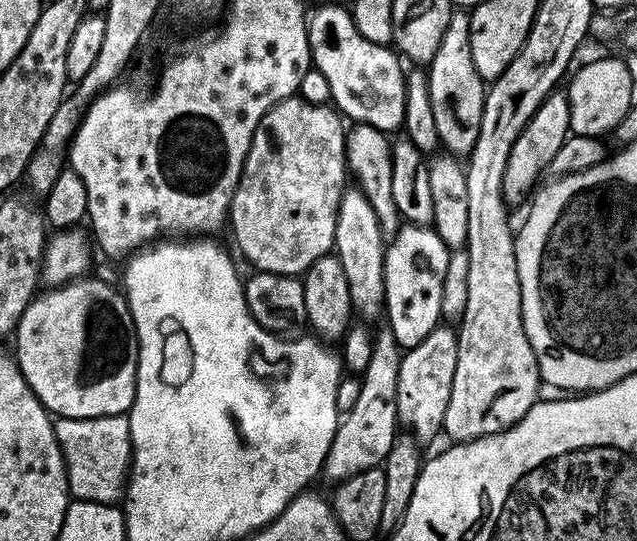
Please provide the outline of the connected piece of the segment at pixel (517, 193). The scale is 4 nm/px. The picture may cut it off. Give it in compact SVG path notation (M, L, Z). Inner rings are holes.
M556 91L544 99L541 107L529 119L529 123L517 135L517 143L513 143L513 151L509 151L509 163L505 163L505 177L503 179L503 200L507 203L519 201L536 188L535 180L549 167L553 155L561 143L565 143L571 133L569 127L569 103L566 92Z

